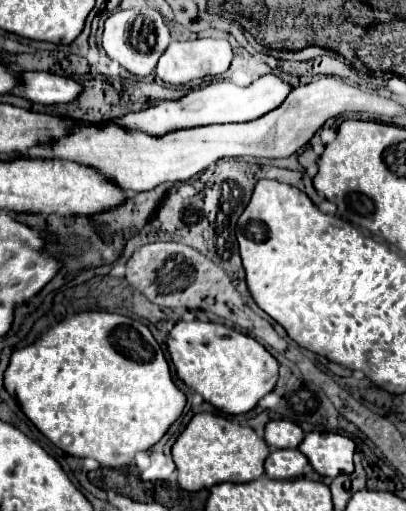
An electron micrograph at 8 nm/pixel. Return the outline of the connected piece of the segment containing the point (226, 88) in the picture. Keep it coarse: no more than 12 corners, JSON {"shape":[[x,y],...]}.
{"shape":[[273,73],[237,87],[217,79],[181,99],[93,123],[163,137],[253,121],[291,87]]}

